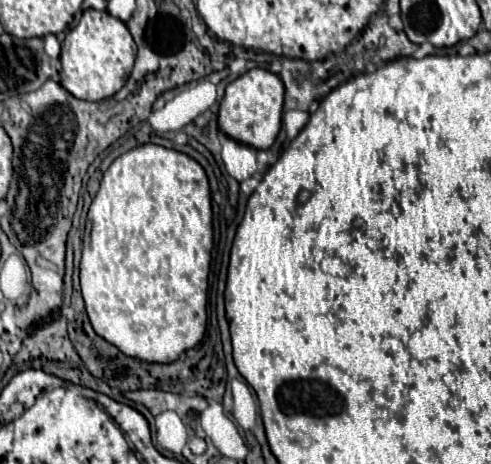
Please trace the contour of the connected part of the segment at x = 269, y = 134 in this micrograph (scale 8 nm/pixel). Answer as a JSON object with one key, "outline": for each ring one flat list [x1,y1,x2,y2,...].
{"outline":[[250,69,226,85,218,111,218,127,224,135,236,139,238,143,248,143,248,147,254,149,268,149,282,127,282,105,284,85,280,77,266,69]]}

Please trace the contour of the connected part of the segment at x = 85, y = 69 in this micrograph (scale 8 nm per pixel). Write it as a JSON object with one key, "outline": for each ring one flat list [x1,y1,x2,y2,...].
{"outline":[[86,9,80,23,72,31,68,31,62,43,60,83,76,99,84,101,108,99,124,87,134,67,134,57,136,57,136,43,126,23,108,15,108,11]]}

